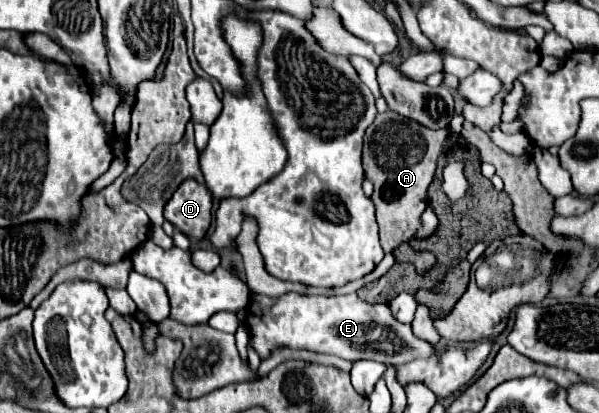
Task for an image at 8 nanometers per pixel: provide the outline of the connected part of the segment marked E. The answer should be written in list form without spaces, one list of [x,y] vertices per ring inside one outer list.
[[[253,295],[253,301],[247,307],[247,325],[253,337],[253,347],[261,359],[269,357],[269,353],[277,347],[291,347],[333,353],[351,363],[359,359],[373,359],[399,367],[415,359],[427,359],[437,351],[437,345],[419,339],[409,323],[399,323],[387,303],[365,303],[357,295]]]

